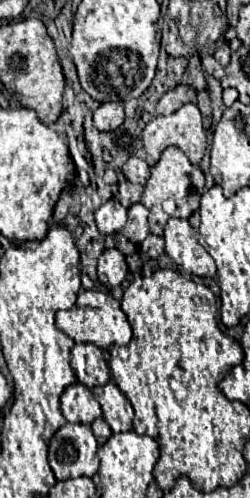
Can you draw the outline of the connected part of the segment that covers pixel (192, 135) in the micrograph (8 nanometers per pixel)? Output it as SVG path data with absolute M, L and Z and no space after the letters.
M187 103L171 115L155 117L143 129L145 161L155 165L165 147L179 147L193 165L199 165L205 153L205 129L197 105Z

